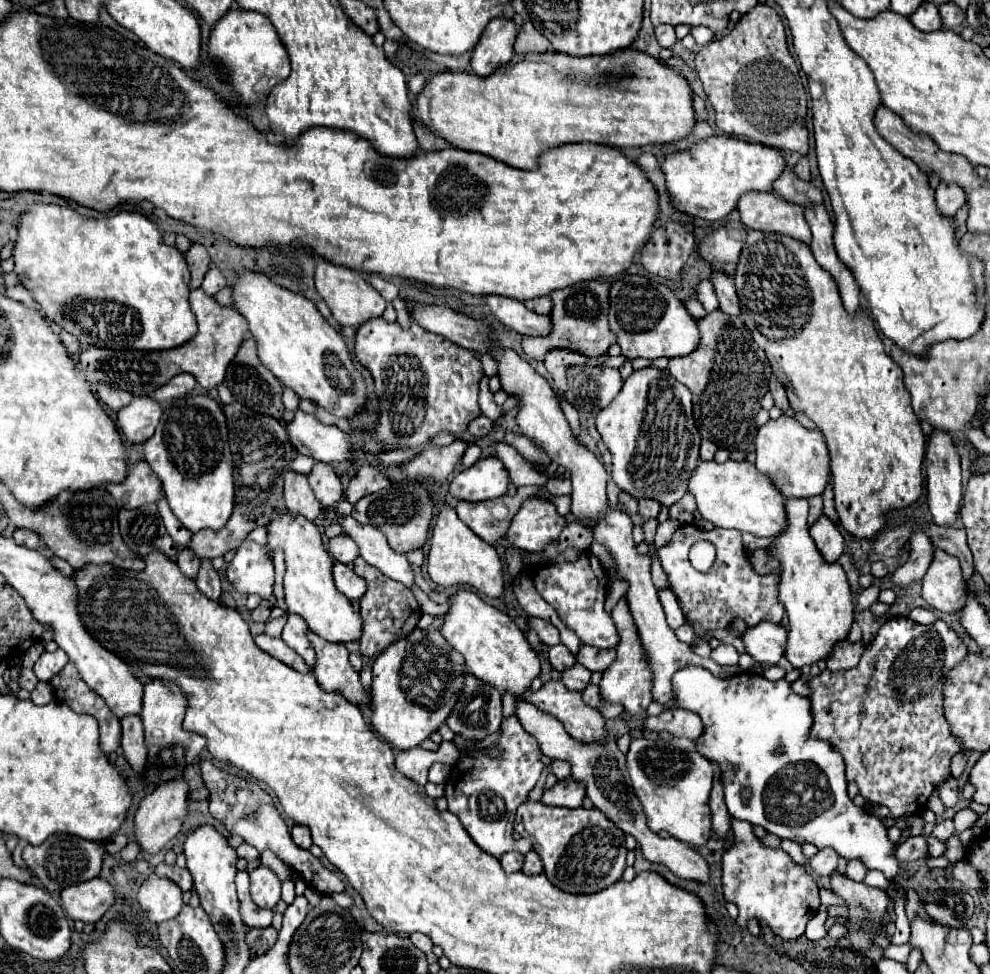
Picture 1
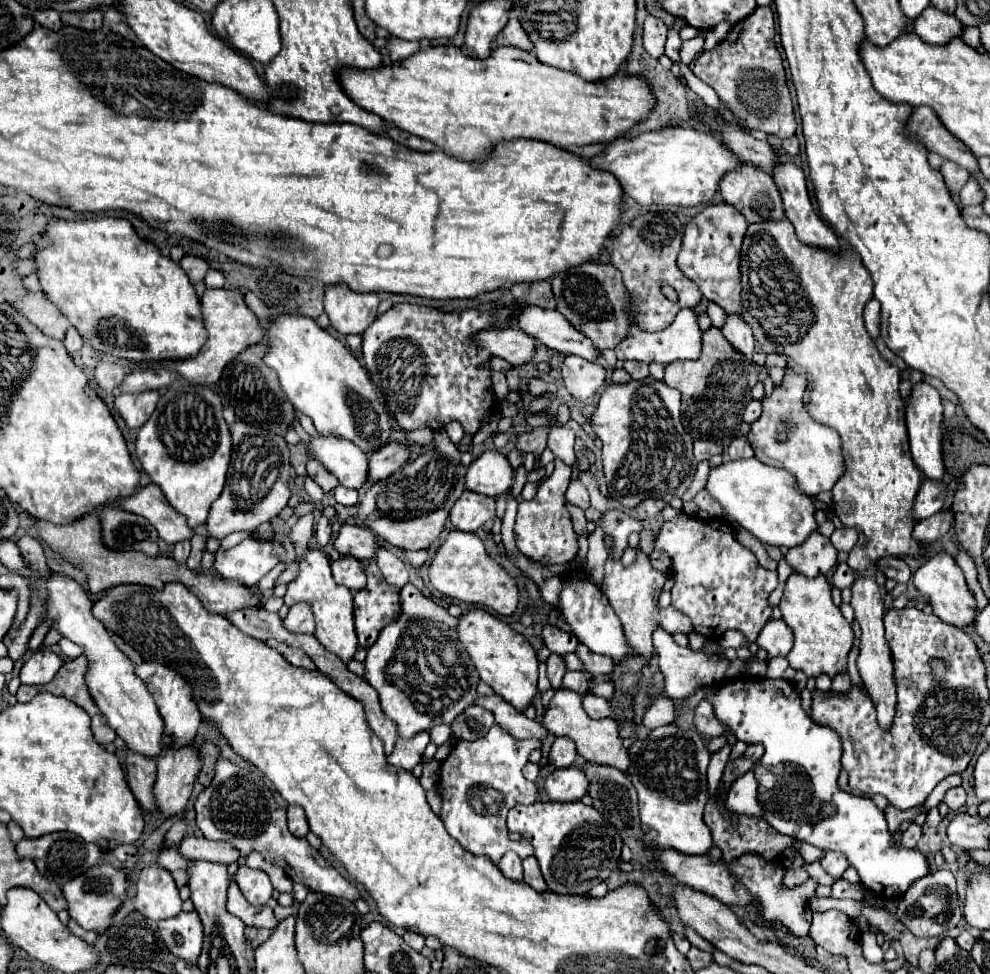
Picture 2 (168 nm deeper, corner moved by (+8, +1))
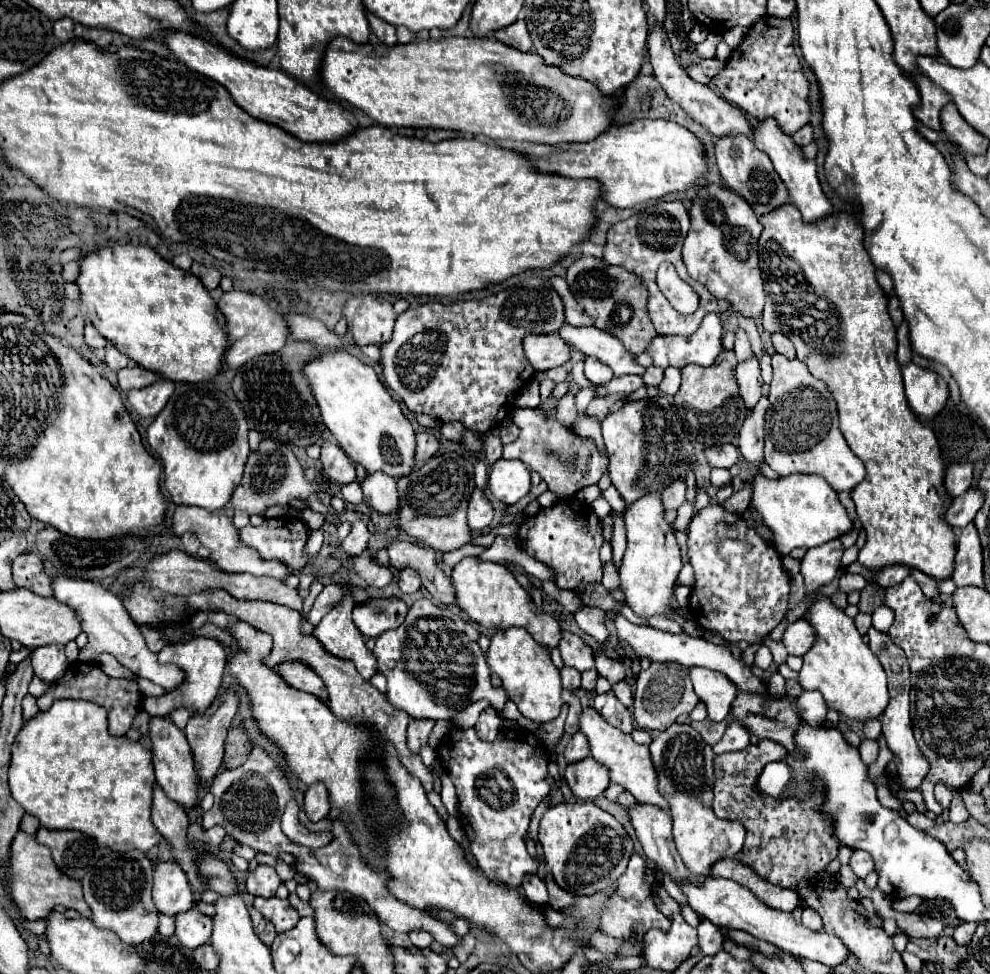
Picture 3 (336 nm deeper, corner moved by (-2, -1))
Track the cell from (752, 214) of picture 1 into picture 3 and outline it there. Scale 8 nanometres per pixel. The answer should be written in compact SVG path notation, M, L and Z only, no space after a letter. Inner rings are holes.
M746 135L720 137L714 145L714 153L716 153L716 165L720 169L724 185L736 191L738 195L742 195L752 205L756 215L764 215L774 207L786 203L788 191L784 189L784 181L780 181L778 173L772 169L768 155L756 149L756 145L752 145L752 141Z

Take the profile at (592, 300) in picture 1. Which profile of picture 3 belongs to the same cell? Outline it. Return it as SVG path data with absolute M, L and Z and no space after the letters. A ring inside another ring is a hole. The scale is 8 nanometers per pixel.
M582 255L568 267L566 281L574 297L584 307L584 311L592 315L592 319L596 321L596 327L616 335L626 345L628 351L634 351L636 355L644 353L646 347L652 343L652 339L658 335L646 309L648 291L642 285L642 279L638 275L622 267L612 267L602 259Z

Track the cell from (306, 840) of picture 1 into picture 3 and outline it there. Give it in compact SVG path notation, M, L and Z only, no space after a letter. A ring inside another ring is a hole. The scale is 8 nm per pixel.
M314 783L312 787L308 787L306 791L306 797L304 797L304 811L306 811L306 817L310 821L320 821L322 817L328 815L330 811L330 803L328 803L328 789L324 783Z

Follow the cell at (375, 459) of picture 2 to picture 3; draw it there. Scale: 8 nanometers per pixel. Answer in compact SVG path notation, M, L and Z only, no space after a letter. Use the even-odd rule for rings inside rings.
M420 431L418 433L418 451L416 451L416 463L428 461L436 451L440 449L440 441L430 433L430 431Z

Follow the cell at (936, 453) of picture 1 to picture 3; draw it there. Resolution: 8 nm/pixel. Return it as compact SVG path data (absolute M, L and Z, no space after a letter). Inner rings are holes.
M906 363L902 367L902 375L906 399L912 411L916 411L916 415L920 415L920 419L924 421L932 419L946 405L948 399L946 381L932 369L922 369L914 363Z

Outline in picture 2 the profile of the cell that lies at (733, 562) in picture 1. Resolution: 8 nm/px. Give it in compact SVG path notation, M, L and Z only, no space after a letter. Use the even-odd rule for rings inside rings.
M676 517L672 521L666 521L656 537L654 543L656 549L664 551L672 559L672 605L682 611L686 617L690 617L694 631L702 633L706 639L716 641L722 637L728 629L738 629L746 635L746 639L752 643L762 629L762 623L766 623L772 615L772 607L768 605L768 595L778 587L778 573L772 573L758 565L752 551L742 547L730 525L726 525L722 519L708 519L704 523L696 519Z

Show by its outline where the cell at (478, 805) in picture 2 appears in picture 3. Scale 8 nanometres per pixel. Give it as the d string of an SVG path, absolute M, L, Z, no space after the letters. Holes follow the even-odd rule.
M450 727L436 747L438 759L454 781L460 823L486 877L520 887L526 875L538 873L538 863L528 855L524 835L538 803L550 793L548 751L538 735L526 729L500 729L494 743L480 741L476 731Z

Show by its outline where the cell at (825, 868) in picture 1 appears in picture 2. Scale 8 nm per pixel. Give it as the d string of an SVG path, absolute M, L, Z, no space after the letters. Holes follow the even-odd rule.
M826 851L824 857L820 859L820 865L822 865L824 871L826 871L828 875L832 875L834 879L840 879L842 873L850 867L850 865L846 863L846 857L844 857L844 855L838 855L836 851Z

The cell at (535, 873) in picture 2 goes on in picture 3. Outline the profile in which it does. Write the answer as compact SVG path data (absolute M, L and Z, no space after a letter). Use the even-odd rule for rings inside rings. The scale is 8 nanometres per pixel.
M546 875L546 887L548 887L548 893L550 893L550 907L552 909L562 913L562 911L566 911L566 909L570 909L574 905L574 895L560 889L556 885L556 881L552 881L550 875Z

